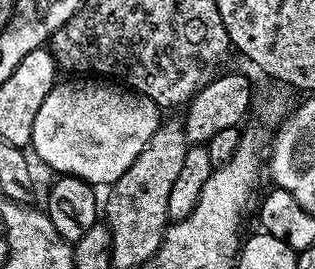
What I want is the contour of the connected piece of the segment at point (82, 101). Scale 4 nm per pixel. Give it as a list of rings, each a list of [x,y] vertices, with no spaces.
[[[67,78],[67,81],[56,83],[53,90],[49,90],[49,98],[45,98],[45,102],[41,102],[41,110],[37,110],[37,118],[33,122],[33,138],[30,147],[35,148],[35,152],[55,171],[55,174],[65,176],[76,176],[82,180],[86,180],[92,186],[110,186],[117,182],[117,178],[121,178],[121,174],[125,174],[125,170],[129,170],[129,166],[133,166],[133,162],[137,158],[137,154],[141,154],[141,150],[145,150],[145,146],[149,142],[149,138],[153,138],[155,131],[159,129],[161,123],[161,109],[159,105],[154,104],[148,96],[142,96],[140,92],[133,88],[128,88],[119,82],[112,82],[107,78]]]

